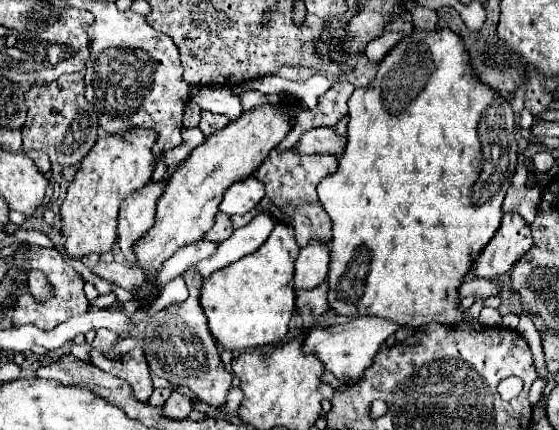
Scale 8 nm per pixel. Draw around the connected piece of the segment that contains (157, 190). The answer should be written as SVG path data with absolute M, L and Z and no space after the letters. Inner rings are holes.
M150 181L146 183L140 191L132 193L124 205L120 205L120 215L118 215L118 243L120 249L126 257L126 261L132 265L134 259L134 243L144 235L154 225L154 211L156 211L156 201L164 193L166 181Z

